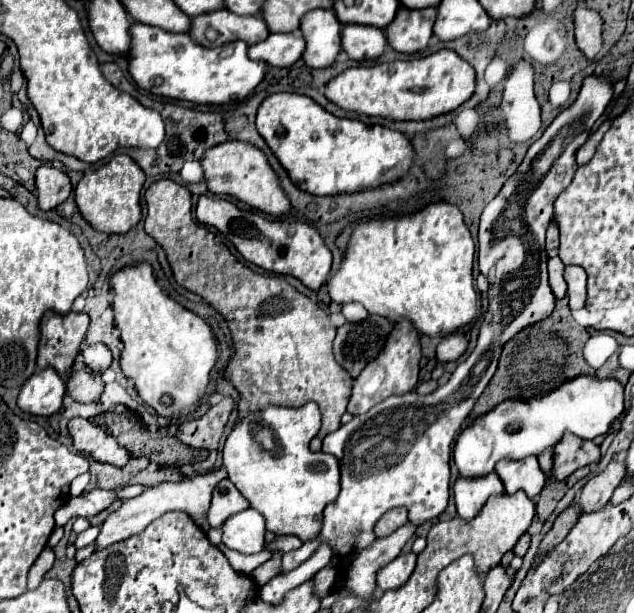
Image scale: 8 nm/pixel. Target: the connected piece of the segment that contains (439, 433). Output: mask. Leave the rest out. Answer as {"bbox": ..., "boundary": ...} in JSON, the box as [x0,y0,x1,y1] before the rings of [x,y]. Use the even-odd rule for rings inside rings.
{"bbox":[280,76,612,574],"boundary":[[[588,76],[580,88],[580,94],[576,98],[576,102],[572,106],[568,106],[566,110],[562,110],[552,124],[544,130],[544,134],[528,148],[524,160],[520,162],[518,170],[506,180],[506,184],[502,186],[502,190],[498,192],[498,196],[486,204],[482,216],[480,216],[480,232],[478,232],[478,268],[480,272],[488,278],[490,282],[490,290],[488,290],[488,312],[484,318],[484,324],[480,328],[480,336],[478,336],[478,344],[472,350],[472,354],[460,362],[456,366],[456,370],[452,372],[450,380],[442,386],[438,386],[434,392],[426,394],[426,396],[418,396],[416,392],[408,392],[402,396],[390,396],[384,402],[376,404],[374,408],[370,408],[366,414],[362,416],[354,416],[348,424],[340,426],[336,432],[328,434],[324,438],[322,450],[328,454],[334,454],[340,460],[340,496],[326,506],[324,510],[324,520],[322,520],[322,528],[318,532],[316,538],[304,542],[298,550],[286,552],[282,556],[282,568],[280,574],[286,574],[290,570],[294,570],[296,566],[300,566],[302,562],[306,562],[320,544],[328,544],[328,546],[350,546],[350,556],[356,556],[360,550],[372,546],[372,542],[376,540],[374,536],[374,524],[380,520],[380,516],[384,512],[388,512],[390,508],[396,506],[406,506],[408,508],[409,521],[419,526],[426,520],[434,520],[438,514],[444,512],[446,504],[448,504],[448,486],[450,486],[450,450],[454,440],[458,438],[458,434],[462,432],[462,424],[468,418],[468,414],[472,412],[474,404],[478,402],[480,394],[484,392],[484,388],[488,386],[496,366],[498,366],[498,358],[500,358],[500,350],[502,346],[522,328],[544,320],[546,316],[552,314],[556,298],[548,286],[548,270],[546,270],[546,252],[544,252],[544,234],[548,228],[548,222],[552,220],[552,204],[558,198],[558,194],[570,184],[578,164],[576,164],[576,150],[586,142],[586,138],[590,136],[592,128],[596,126],[598,118],[604,114],[606,106],[612,100],[612,86],[610,80],[606,78],[596,78],[596,76]],[[562,134],[562,152],[560,156],[554,160],[554,164],[550,166],[550,170],[542,176],[542,178],[534,178],[532,174],[532,162],[556,140],[556,136]],[[512,202],[518,202],[524,210],[518,212],[516,216],[510,216],[508,210],[512,208]],[[520,220],[520,228],[512,222]]]}

